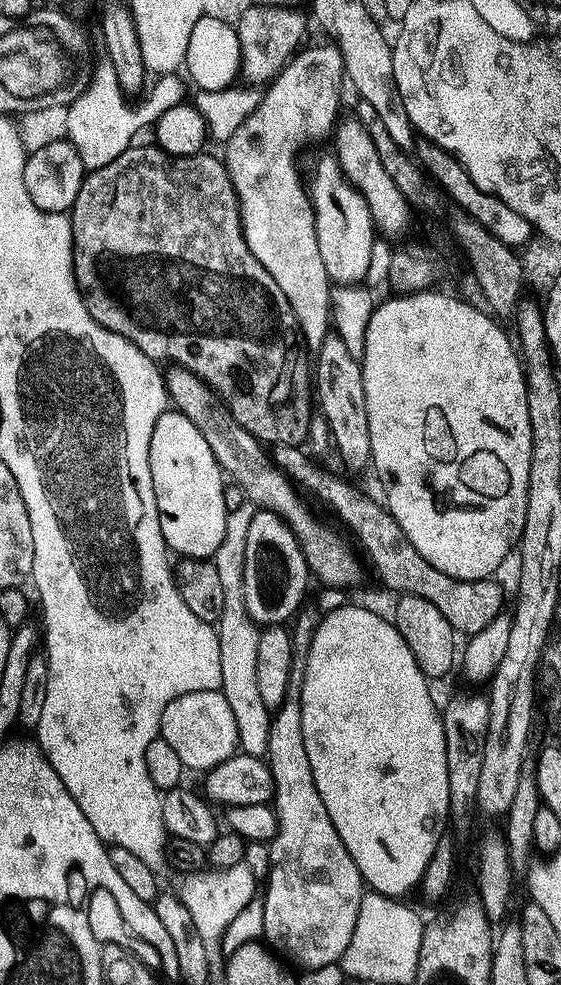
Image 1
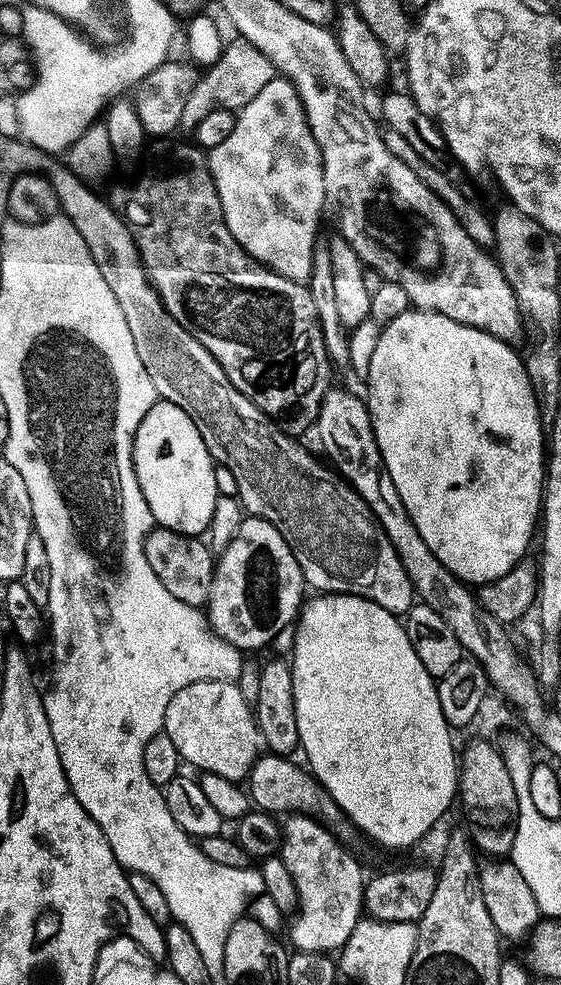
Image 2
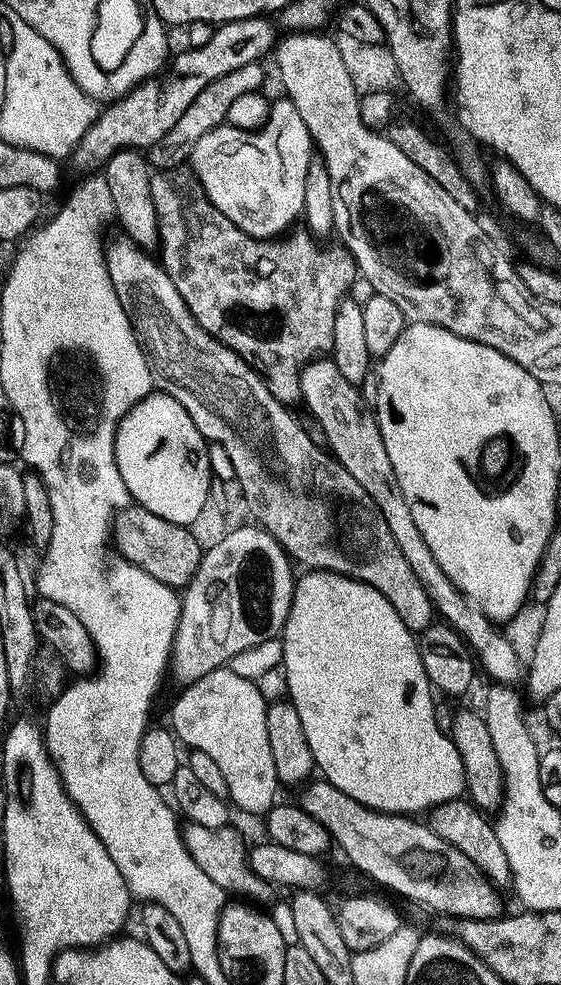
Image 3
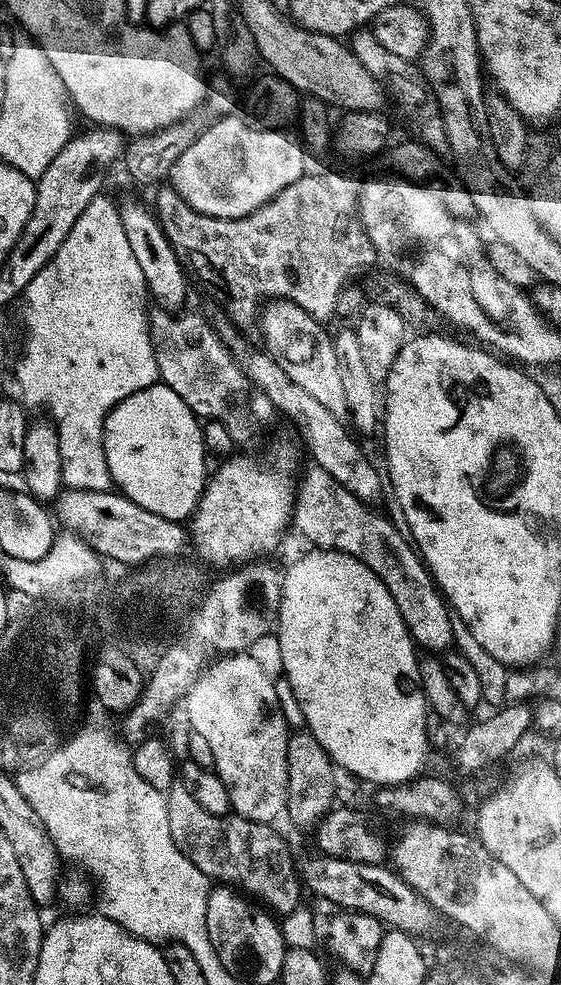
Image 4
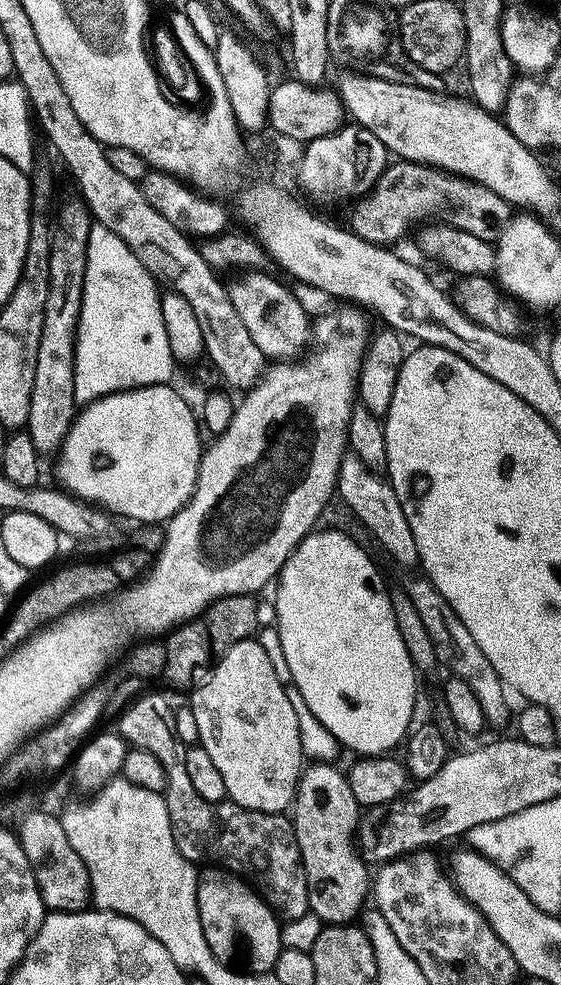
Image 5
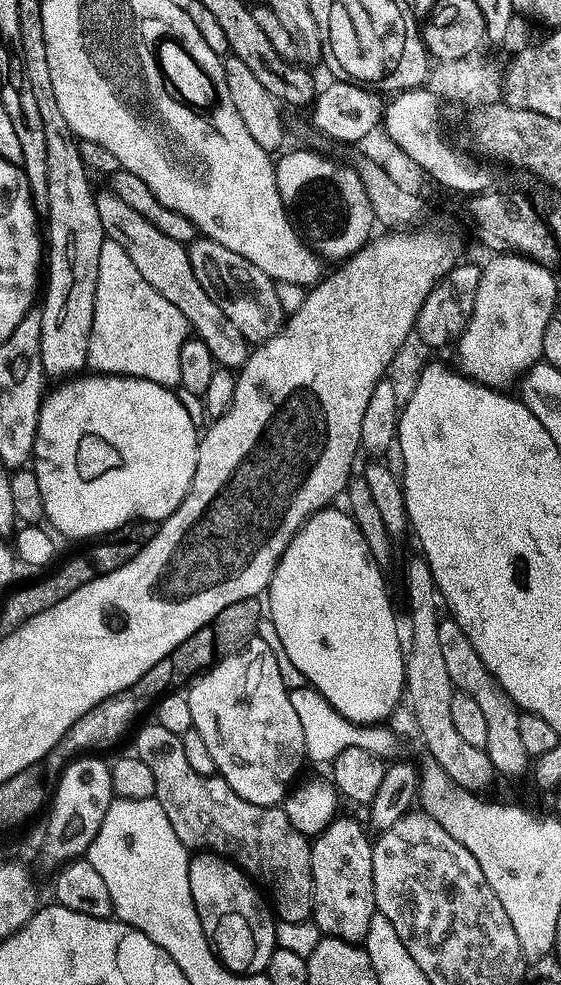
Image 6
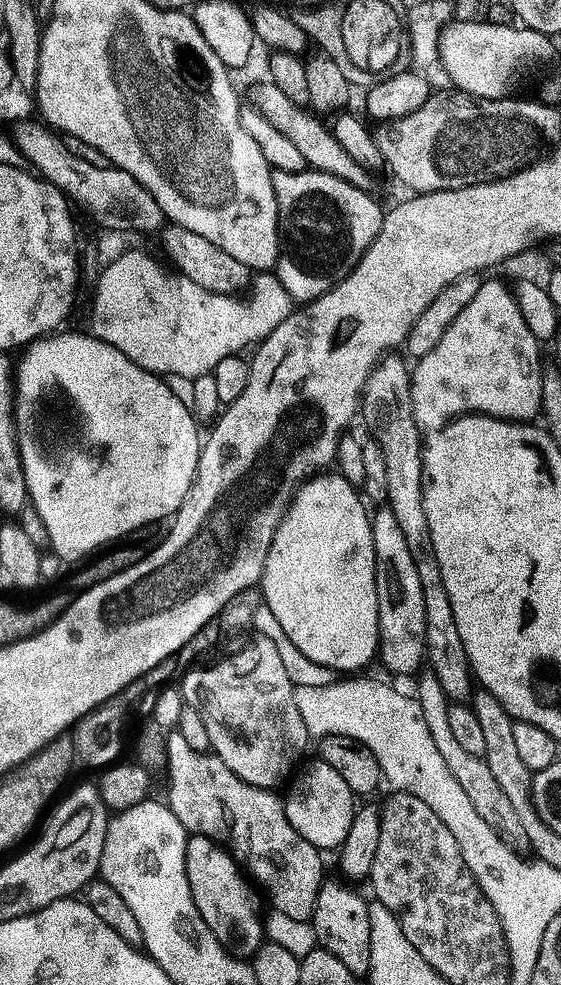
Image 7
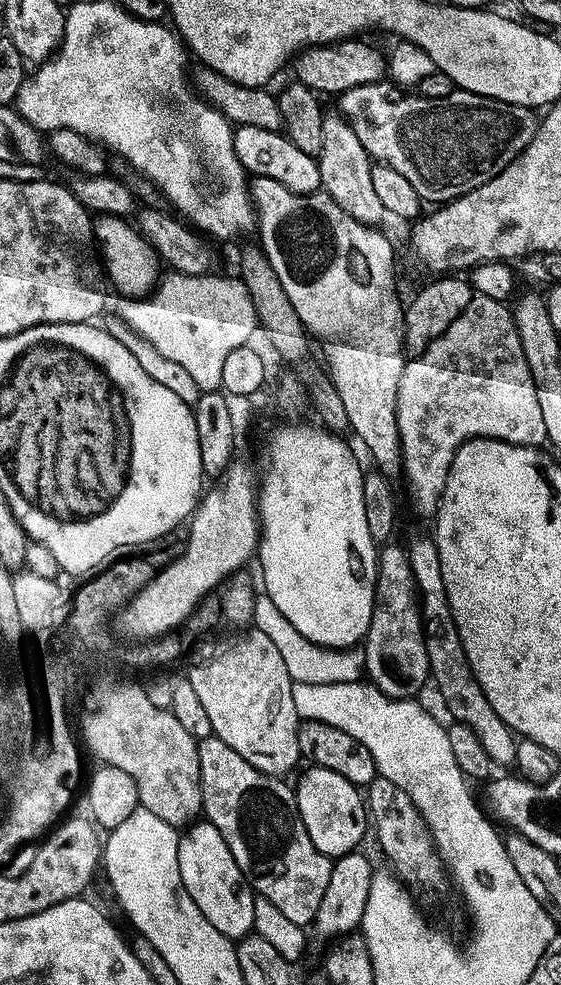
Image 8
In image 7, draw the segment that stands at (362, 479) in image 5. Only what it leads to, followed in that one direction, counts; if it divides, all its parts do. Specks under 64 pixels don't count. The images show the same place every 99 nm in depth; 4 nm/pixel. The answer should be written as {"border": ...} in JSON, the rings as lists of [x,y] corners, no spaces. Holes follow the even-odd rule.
{"border":[[[428,670],[419,677],[419,680],[416,699],[422,706],[423,717],[426,718],[426,724],[430,727],[430,734],[432,739],[434,739],[434,744],[438,748],[438,752],[442,758],[446,759],[446,766],[449,767],[451,774],[457,779],[462,790],[466,791],[466,794],[469,795],[470,802],[473,803],[473,807],[477,813],[485,819],[486,824],[490,826],[507,845],[510,845],[510,847],[516,851],[527,851],[530,842],[526,836],[526,831],[523,829],[519,817],[517,817],[512,802],[509,801],[509,797],[507,797],[502,786],[499,785],[497,779],[495,779],[495,775],[493,775],[490,766],[483,757],[467,753],[467,751],[463,749],[463,745],[455,739],[449,716],[449,710],[452,704],[448,695],[442,690],[438,678],[432,671]]]}

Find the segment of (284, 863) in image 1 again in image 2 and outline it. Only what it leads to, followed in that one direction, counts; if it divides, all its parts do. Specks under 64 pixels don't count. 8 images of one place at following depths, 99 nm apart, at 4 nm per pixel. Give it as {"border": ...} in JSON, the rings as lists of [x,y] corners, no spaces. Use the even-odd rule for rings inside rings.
{"border":[[[292,814],[287,817],[286,823],[283,825],[283,845],[278,855],[280,859],[286,862],[286,870],[290,870],[290,878],[294,878],[294,886],[298,886],[298,898],[300,899],[300,907],[295,913],[294,919],[291,921],[290,932],[292,928],[292,944],[291,947],[296,952],[323,952],[325,954],[339,954],[343,952],[346,942],[350,942],[350,934],[354,934],[354,930],[360,925],[362,917],[365,915],[364,910],[364,890],[366,887],[366,875],[364,876],[364,868],[348,853],[349,849],[340,843],[339,838],[332,833],[331,828],[324,827],[319,820],[311,816],[301,816]]]}

